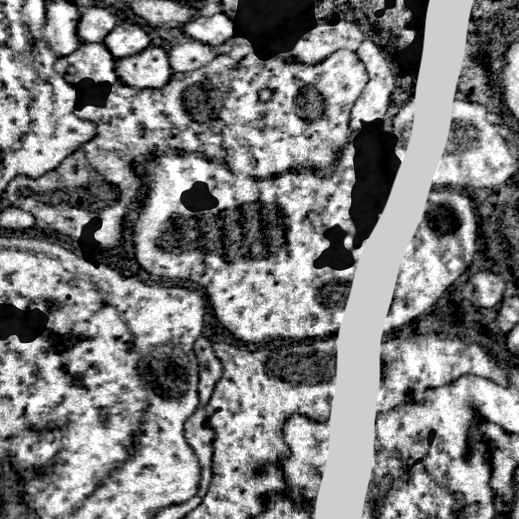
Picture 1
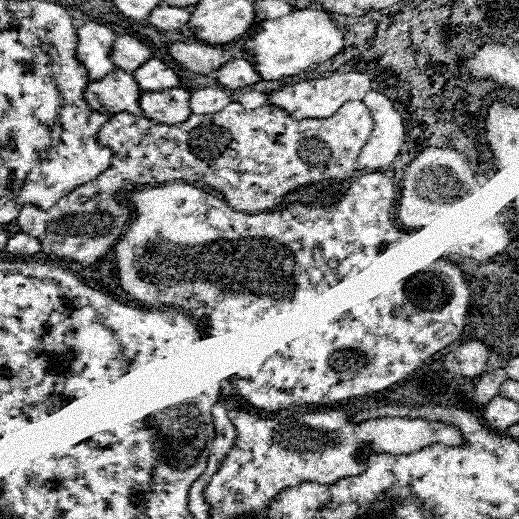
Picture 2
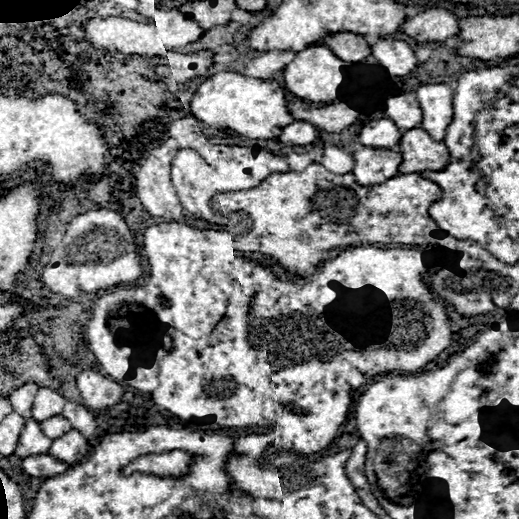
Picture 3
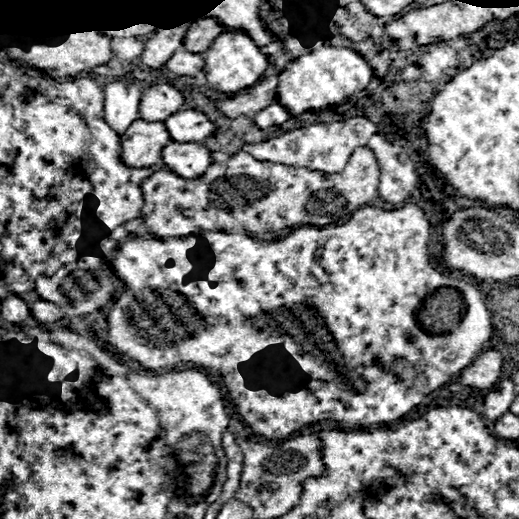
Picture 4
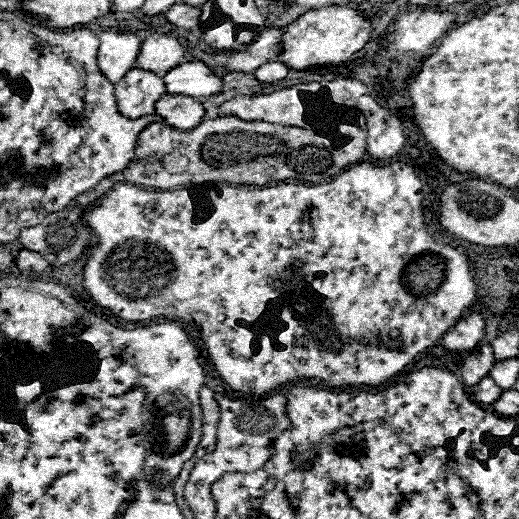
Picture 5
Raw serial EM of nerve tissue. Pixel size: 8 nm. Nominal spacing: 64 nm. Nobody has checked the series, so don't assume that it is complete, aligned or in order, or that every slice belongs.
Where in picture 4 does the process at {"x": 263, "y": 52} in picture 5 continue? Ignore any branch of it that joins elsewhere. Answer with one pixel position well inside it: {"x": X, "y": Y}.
{"x": 264, "y": 95}

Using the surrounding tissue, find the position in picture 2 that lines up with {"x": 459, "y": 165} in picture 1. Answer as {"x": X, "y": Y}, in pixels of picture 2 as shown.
{"x": 433, "y": 212}

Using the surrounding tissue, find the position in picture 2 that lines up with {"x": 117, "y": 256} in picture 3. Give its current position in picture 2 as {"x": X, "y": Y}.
{"x": 426, "y": 199}

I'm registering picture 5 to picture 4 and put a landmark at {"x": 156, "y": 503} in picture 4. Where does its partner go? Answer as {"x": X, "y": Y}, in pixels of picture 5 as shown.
{"x": 132, "y": 455}

